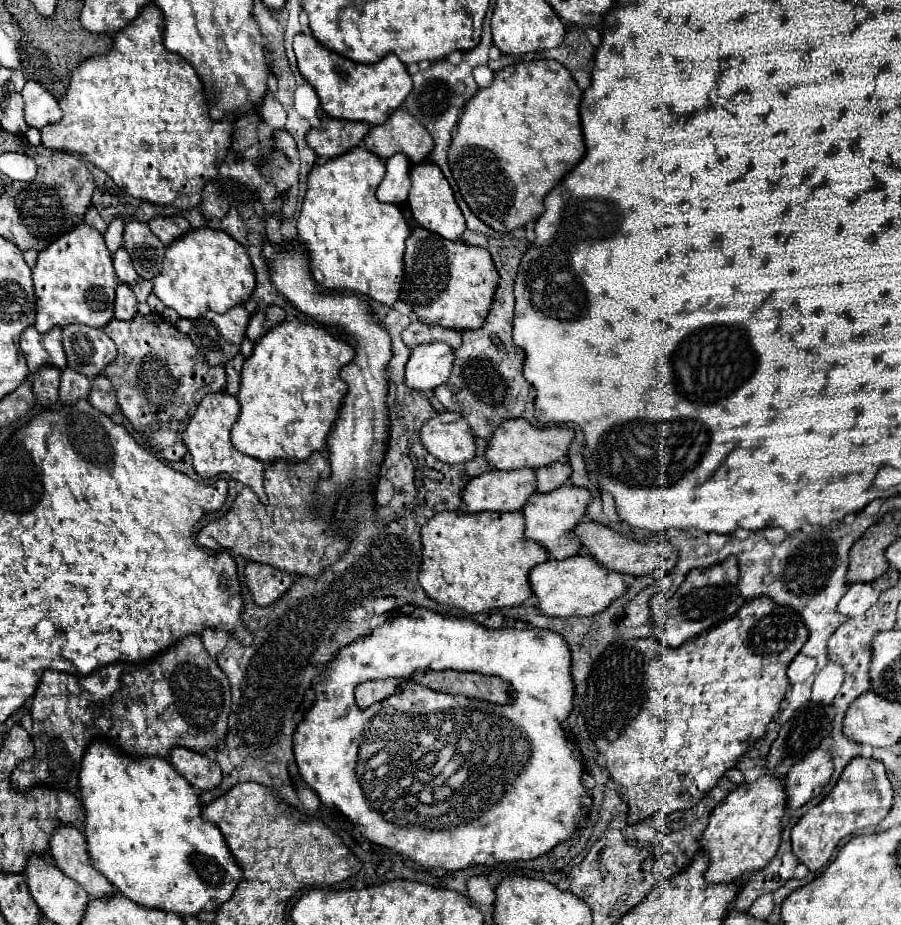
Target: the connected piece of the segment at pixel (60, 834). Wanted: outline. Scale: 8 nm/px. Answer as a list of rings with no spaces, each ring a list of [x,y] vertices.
[[[60,824],[54,828],[50,838],[50,856],[56,866],[76,880],[90,896],[100,898],[114,892],[114,886],[106,880],[106,876],[92,868],[86,852],[86,840],[76,826]]]

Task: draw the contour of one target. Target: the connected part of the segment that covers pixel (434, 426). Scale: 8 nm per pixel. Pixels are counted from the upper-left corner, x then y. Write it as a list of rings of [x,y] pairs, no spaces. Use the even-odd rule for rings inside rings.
[[[442,412],[426,420],[420,428],[422,446],[446,464],[474,458],[474,434],[458,412]]]

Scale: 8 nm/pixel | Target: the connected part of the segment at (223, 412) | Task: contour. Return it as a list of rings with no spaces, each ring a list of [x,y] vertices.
[[[214,392],[214,394],[206,394],[202,398],[202,402],[198,404],[192,420],[188,422],[186,430],[182,432],[182,440],[188,448],[188,452],[192,454],[192,462],[194,462],[194,470],[202,476],[202,478],[210,478],[214,474],[226,472],[230,474],[230,478],[242,482],[244,486],[250,486],[256,496],[260,498],[260,502],[266,502],[266,494],[264,494],[264,464],[252,456],[240,454],[234,444],[230,442],[230,428],[236,422],[240,412],[240,404],[236,400],[236,396],[228,394],[228,392]]]

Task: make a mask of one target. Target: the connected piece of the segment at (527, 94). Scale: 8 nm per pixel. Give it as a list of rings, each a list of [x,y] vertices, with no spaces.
[[[532,60],[498,70],[492,84],[478,88],[478,92],[466,102],[458,120],[456,138],[452,138],[448,148],[448,160],[460,194],[482,222],[498,232],[510,232],[538,218],[544,196],[578,164],[584,154],[578,114],[580,96],[582,90],[560,62]]]

